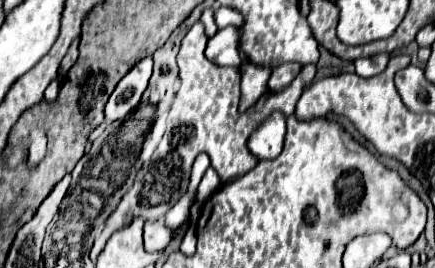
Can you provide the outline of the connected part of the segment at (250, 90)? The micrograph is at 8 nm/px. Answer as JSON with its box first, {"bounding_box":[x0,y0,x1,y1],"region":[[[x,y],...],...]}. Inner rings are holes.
{"bounding_box":[241,63,271,113],"region":[[[245,63],[241,67],[241,113],[245,113],[259,97],[267,91],[267,81],[271,77],[271,71],[265,67],[251,67],[251,63]]]}

